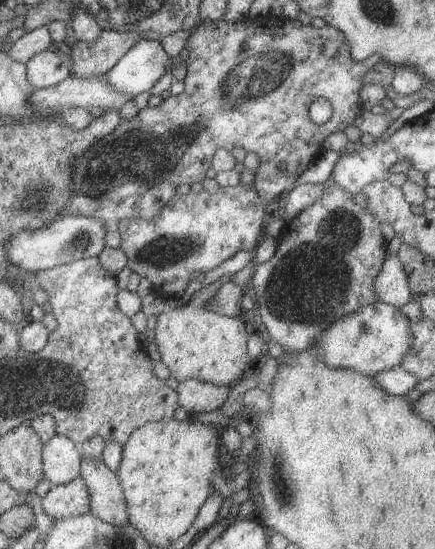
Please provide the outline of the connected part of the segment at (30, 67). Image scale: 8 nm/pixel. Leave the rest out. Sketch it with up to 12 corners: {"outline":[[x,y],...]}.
{"outline":[[63,52],[36,53],[25,67],[36,89],[70,76]]}

